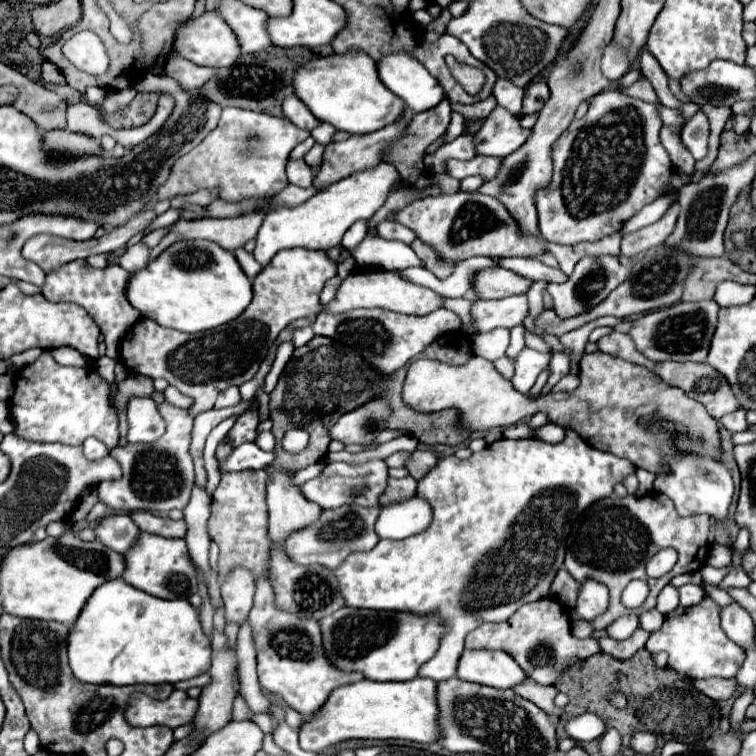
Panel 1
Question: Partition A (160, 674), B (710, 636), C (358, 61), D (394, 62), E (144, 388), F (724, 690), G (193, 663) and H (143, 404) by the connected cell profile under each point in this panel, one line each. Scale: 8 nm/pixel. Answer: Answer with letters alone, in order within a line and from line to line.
A G
B
C
D
E
F
H

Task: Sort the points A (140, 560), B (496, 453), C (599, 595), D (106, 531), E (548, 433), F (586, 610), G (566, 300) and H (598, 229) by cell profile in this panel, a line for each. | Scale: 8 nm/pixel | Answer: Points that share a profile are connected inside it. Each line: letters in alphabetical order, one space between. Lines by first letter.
A
B
C F
D
E
G
H

